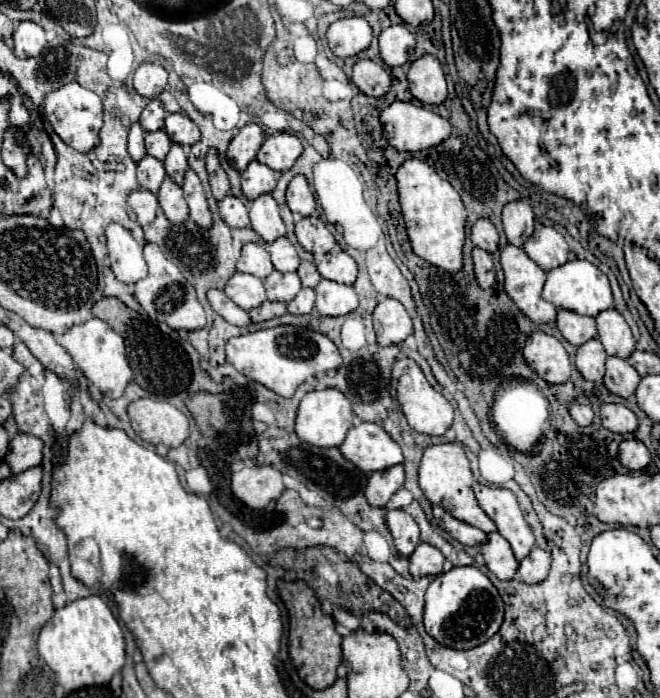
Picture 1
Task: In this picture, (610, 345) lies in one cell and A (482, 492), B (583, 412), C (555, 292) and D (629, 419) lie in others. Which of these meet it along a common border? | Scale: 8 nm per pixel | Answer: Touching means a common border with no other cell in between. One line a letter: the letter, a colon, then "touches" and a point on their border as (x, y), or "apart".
A: apart
B: apart
C: touches (602, 310)
D: apart

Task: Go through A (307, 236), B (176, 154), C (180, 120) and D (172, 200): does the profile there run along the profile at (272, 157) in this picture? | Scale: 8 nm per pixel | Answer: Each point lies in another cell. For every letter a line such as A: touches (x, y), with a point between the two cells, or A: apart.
A: apart
B: apart
C: apart
D: apart

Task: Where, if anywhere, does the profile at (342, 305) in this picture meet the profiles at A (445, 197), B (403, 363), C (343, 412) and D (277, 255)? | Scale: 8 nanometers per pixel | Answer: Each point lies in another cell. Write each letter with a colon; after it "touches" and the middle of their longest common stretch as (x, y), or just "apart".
A: apart
B: apart
C: apart
D: apart

